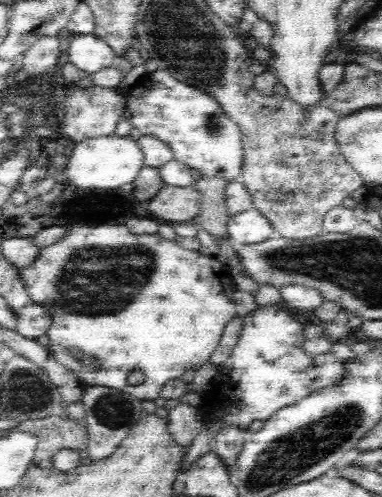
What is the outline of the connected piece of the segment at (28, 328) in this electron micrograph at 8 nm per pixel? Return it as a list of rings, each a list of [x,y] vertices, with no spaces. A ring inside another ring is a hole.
[[[31,302],[25,308],[18,311],[18,328],[16,332],[28,339],[37,340],[47,335],[52,326],[52,314],[38,302]]]

